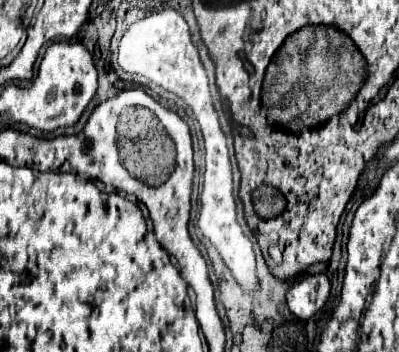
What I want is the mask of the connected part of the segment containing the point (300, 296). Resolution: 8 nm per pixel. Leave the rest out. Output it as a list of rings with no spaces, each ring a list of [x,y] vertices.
[[[324,273],[316,275],[300,275],[290,283],[290,289],[286,291],[286,303],[290,311],[300,317],[308,319],[312,317],[328,299],[330,295],[330,281]]]

